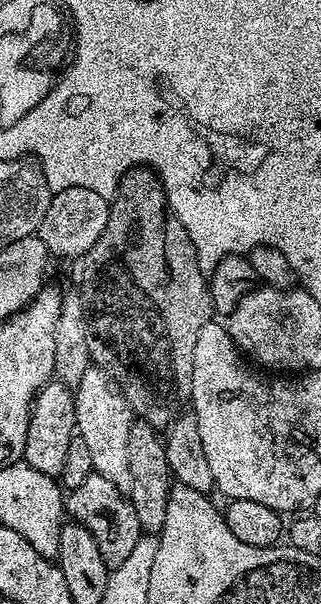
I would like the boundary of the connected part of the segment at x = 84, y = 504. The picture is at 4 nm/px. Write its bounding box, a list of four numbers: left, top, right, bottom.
[66,474,140,571]

